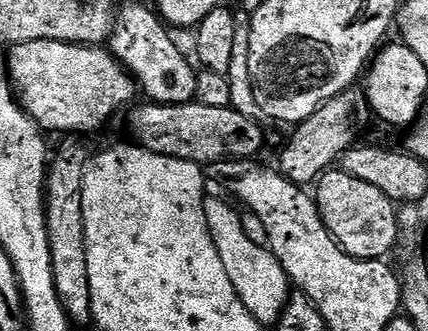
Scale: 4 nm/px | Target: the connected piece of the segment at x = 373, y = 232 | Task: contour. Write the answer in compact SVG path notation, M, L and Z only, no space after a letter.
M335 167L319 178L313 196L325 227L350 257L358 261L382 261L391 248L396 248L399 240L397 205L377 191L377 187L361 183L361 179Z

